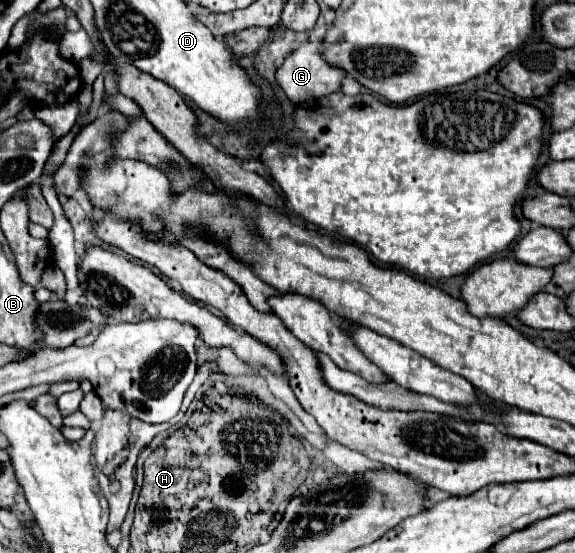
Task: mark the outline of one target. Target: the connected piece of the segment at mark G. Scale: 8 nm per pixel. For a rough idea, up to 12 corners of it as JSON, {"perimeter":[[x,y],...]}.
{"perimeter":[[306,41],[276,69],[294,103],[340,91],[346,77]]}

